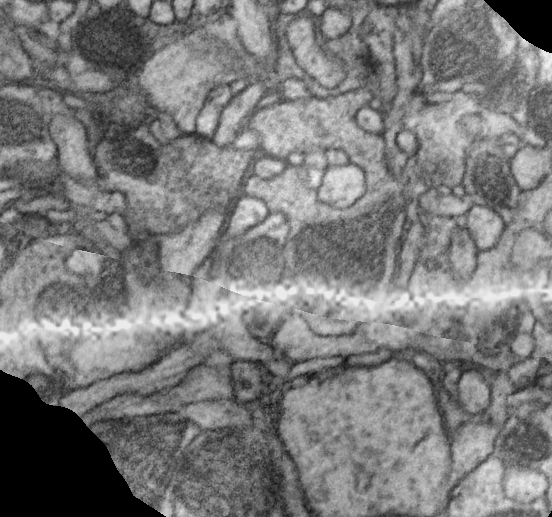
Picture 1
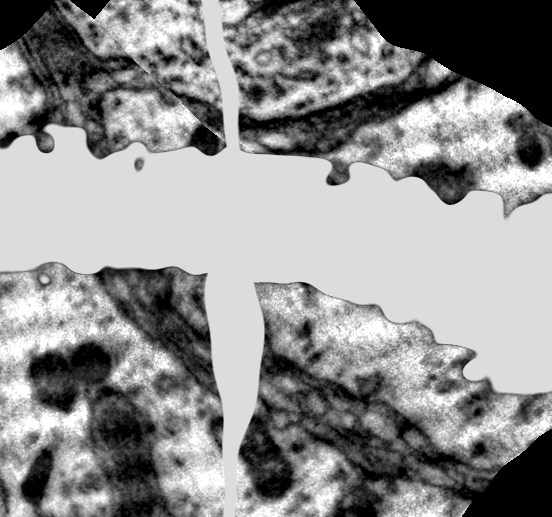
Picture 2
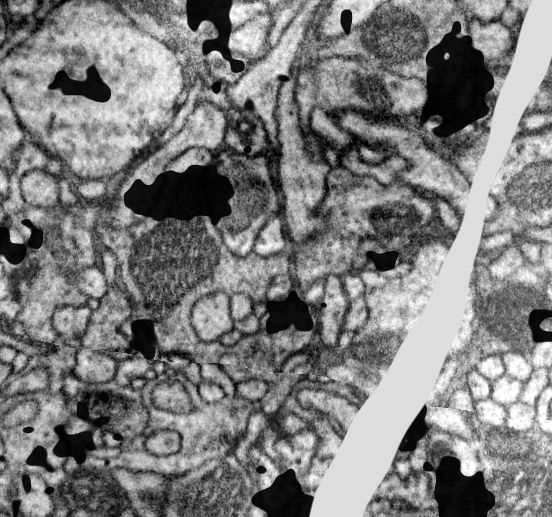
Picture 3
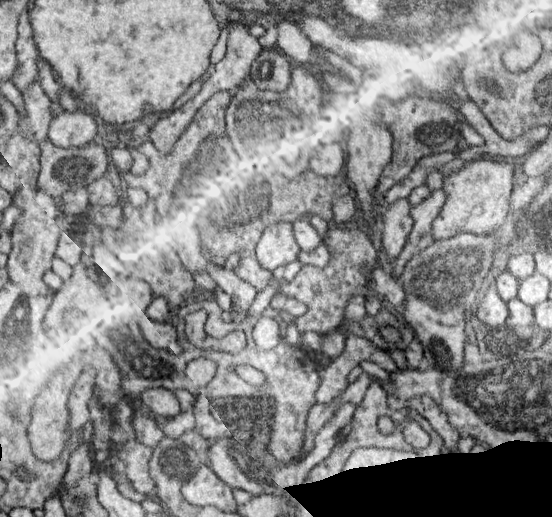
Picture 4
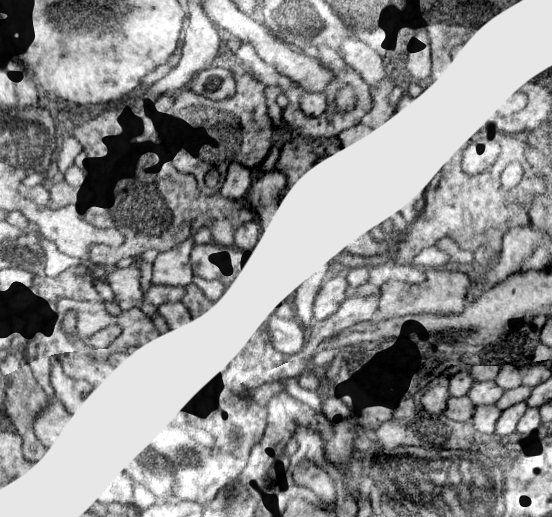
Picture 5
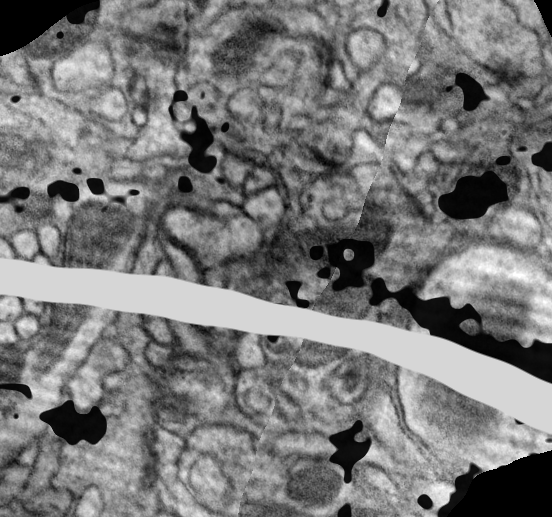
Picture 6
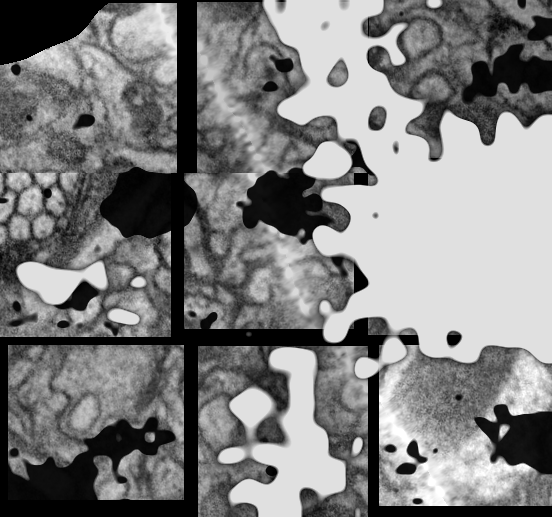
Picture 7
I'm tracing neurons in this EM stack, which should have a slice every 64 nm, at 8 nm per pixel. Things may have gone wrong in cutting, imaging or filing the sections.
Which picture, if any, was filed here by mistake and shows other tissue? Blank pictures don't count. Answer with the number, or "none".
2

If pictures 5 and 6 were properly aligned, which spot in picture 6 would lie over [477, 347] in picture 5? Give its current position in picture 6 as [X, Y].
[28, 358]

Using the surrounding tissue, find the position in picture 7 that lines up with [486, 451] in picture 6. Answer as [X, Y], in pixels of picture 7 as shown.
[460, 450]

